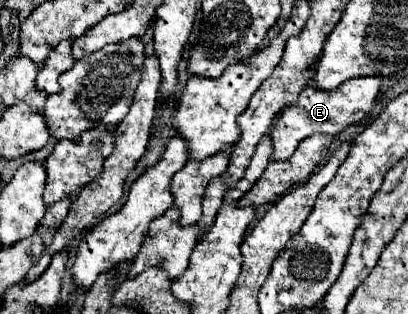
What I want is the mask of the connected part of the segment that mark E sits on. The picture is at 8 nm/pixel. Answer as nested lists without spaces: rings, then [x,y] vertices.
[[[380,77],[350,79],[350,81],[344,81],[342,85],[338,85],[338,89],[334,89],[334,91],[320,91],[312,85],[306,87],[300,93],[298,101],[278,115],[278,119],[270,131],[272,145],[274,145],[272,161],[288,159],[294,153],[294,149],[298,147],[298,143],[312,133],[322,133],[322,135],[334,137],[340,131],[344,131],[348,125],[362,121],[364,115],[370,111],[378,89],[380,89]]]

